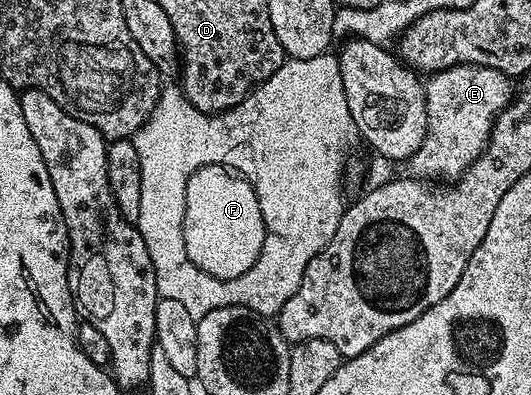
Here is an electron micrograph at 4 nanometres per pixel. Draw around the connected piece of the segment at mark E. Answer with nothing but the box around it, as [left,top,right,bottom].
[406,63,513,181]

